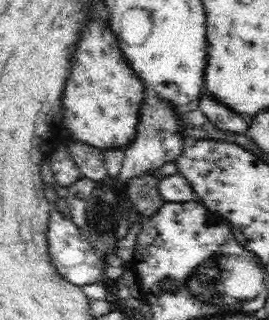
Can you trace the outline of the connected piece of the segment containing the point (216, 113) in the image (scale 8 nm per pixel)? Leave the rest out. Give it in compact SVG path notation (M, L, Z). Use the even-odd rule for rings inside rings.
M203 92L199 103L201 111L221 131L245 133L248 129L249 119L235 114L228 106L215 101L209 93Z

